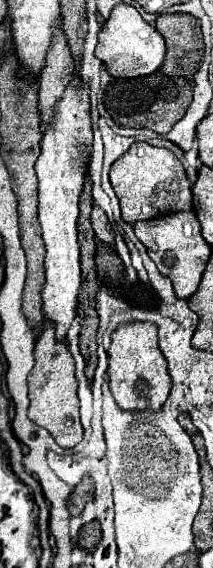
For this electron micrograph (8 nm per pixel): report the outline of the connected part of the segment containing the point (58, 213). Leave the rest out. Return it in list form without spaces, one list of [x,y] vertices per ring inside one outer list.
[[[73,79],[63,93],[63,99],[55,105],[55,119],[43,133],[41,155],[35,163],[39,179],[39,223],[45,243],[45,283],[43,283],[43,315],[57,329],[59,341],[65,339],[77,315],[77,291],[81,287],[79,269],[79,243],[77,243],[77,217],[79,195],[83,191],[83,177],[89,169],[93,131],[89,119],[87,87],[81,79]]]

